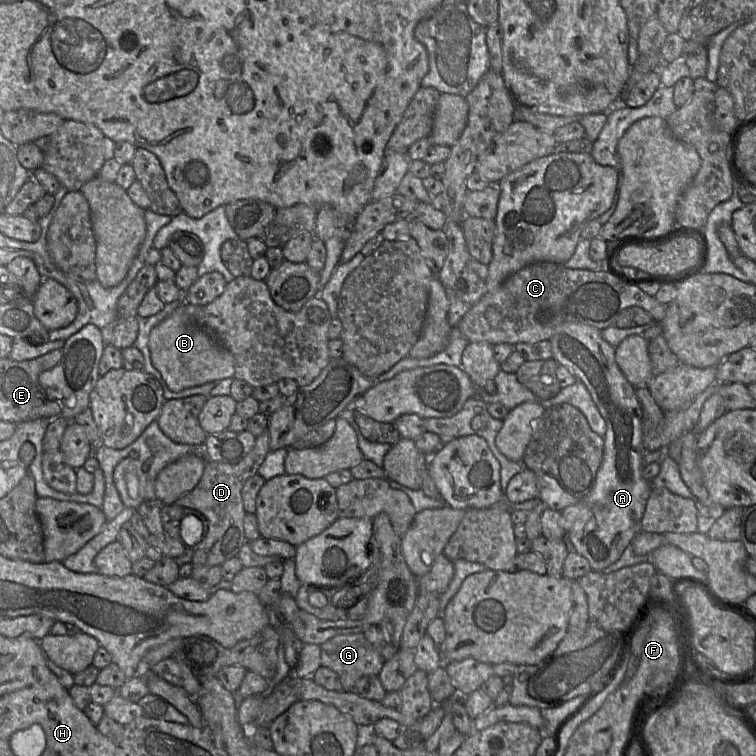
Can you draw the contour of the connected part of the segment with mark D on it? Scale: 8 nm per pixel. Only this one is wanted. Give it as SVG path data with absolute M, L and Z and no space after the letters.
M266 431L256 437L254 448L238 464L207 461L197 486L176 500L174 505L195 510L207 521L206 533L193 549L192 564L220 567L225 561L237 557L241 547L247 543L243 527L246 512L243 506L242 488L250 477L257 475L259 467L270 452L269 434Z

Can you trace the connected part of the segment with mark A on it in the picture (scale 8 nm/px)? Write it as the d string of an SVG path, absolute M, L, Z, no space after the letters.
M565 322L556 328L550 342L552 359L566 367L577 381L581 381L586 386L606 424L602 460L593 488L580 499L580 502L560 511L560 525L569 539L569 551L574 550L585 557L592 570L602 571L618 561L633 538L642 531L641 520L652 490L652 484L642 474L643 412L636 396L636 388L629 383L615 361L615 347L602 338L601 330L581 322Z

